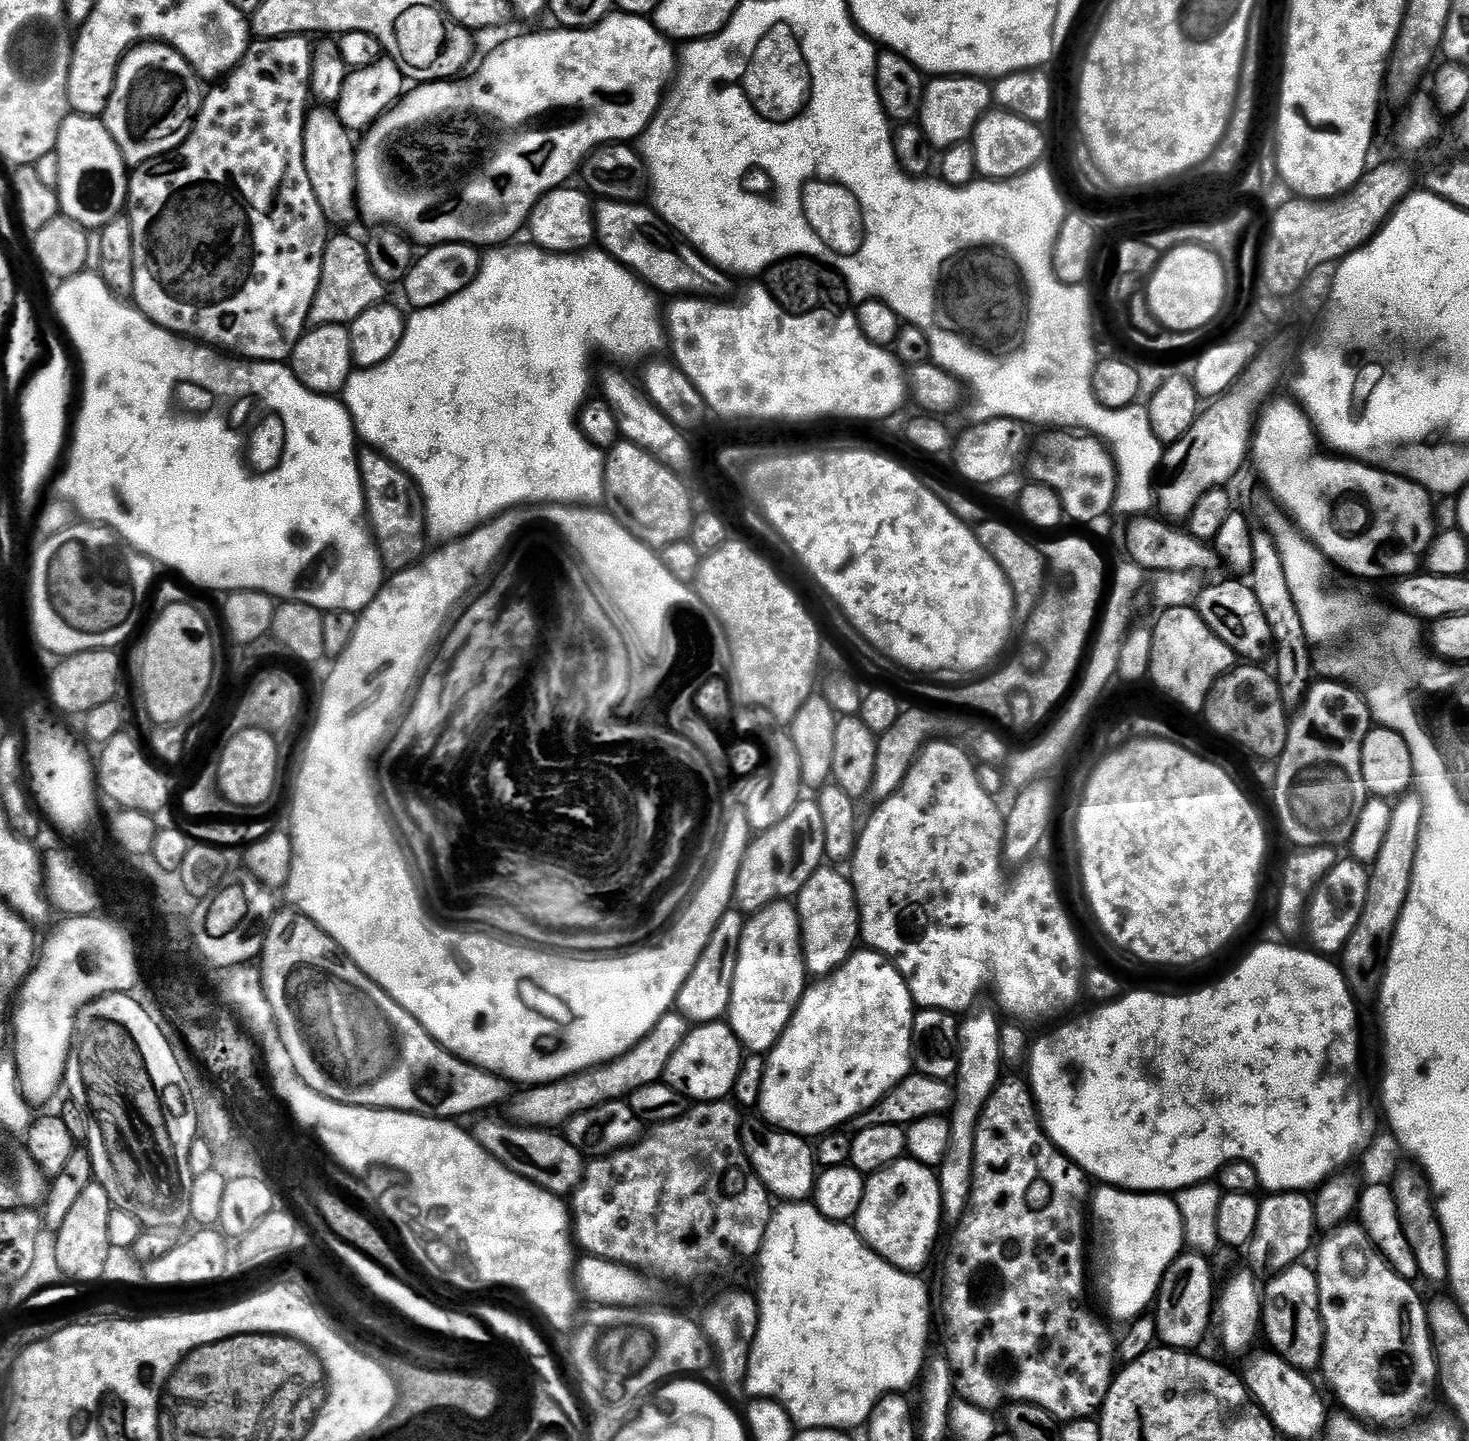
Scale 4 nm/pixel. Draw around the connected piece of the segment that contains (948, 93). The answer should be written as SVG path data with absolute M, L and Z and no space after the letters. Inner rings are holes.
M938 76L927 81L924 90L924 101L918 117L919 127L924 129L926 138L933 149L943 150L956 144L963 144L976 131L976 123L993 107L994 92L989 81L974 76Z

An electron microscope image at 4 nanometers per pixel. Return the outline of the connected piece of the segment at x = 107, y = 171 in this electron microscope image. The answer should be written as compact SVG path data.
M69 114L56 139L60 186L58 208L63 215L89 230L99 230L121 213L128 199L129 169L103 119Z

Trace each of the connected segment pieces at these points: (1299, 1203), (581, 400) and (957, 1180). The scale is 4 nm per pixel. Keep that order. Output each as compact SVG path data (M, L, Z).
M1277 1192L1265 1195L1260 1200L1258 1226L1254 1230L1254 1238L1246 1249L1248 1260L1252 1263L1251 1271L1256 1274L1275 1274L1291 1264L1303 1261L1304 1255L1313 1251L1312 1235L1316 1231L1316 1206L1311 1195L1304 1192Z
M496 246L491 249L492 252L488 257L486 255L479 261L479 272L468 285L465 286L461 292L454 293L448 300L442 301L440 304L434 305L432 308L417 308L411 315L407 317L404 326L404 337L398 342L398 346L394 350L394 354L390 358L386 358L386 362L382 362L373 368L362 368L353 371L349 376L348 381L344 383L342 389L342 400L346 405L348 413L352 415L353 425L358 433L359 439L364 440L369 449L381 452L382 455L387 456L388 459L396 463L396 467L404 469L408 473L408 477L412 479L412 483L416 485L419 495L422 497L422 507L424 510L424 526L426 529L426 536L429 541L440 540L436 542L451 542L457 538L463 537L465 534L473 531L477 526L497 517L501 512L506 512L510 508L517 506L540 506L548 500L549 505L563 504L565 506L576 506L583 502L585 505L592 506L597 502L595 500L603 501L606 493L604 491L604 462L606 459L605 453L601 449L595 448L581 434L578 423L578 411L585 403L588 392L588 347L591 344L597 344L604 352L609 352L612 356L640 356L643 352L652 352L660 343L665 343L666 332L662 327L662 308L656 305L657 297L638 279L636 273L631 272L629 268L619 264L613 256L609 256L603 250L585 250L575 254L565 254L562 252L546 252L543 248L529 246L529 248L508 248L512 246Z
M984 1008L981 1012L973 1011L973 1016L965 1015L959 1021L960 1026L960 1061L956 1067L954 1077L954 1103L950 1109L950 1123L952 1125L952 1137L950 1146L946 1150L946 1158L938 1166L938 1179L940 1181L940 1206L945 1217L952 1222L959 1221L964 1215L964 1209L968 1207L968 1201L972 1199L972 1171L974 1170L974 1146L976 1145L976 1123L980 1118L980 1111L985 1101L992 1096L992 1091L1001 1083L1000 1066L1000 1029L1001 1021L996 1021L996 1016L990 1009Z

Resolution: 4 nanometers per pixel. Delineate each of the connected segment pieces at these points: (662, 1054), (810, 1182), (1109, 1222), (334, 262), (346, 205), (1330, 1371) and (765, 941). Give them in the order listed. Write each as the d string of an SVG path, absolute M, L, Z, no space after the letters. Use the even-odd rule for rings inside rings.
M669 1010L629 1052L624 1052L615 1060L524 1090L520 1097L519 1095L515 1097L515 1100L517 1099L515 1119L536 1128L556 1130L579 1111L592 1108L593 1105L601 1104L605 1100L624 1100L634 1090L646 1084L655 1084L663 1077L674 1050L682 1046L689 1031L689 1021L685 1020L679 1011Z
M745 1119L740 1126L740 1141L748 1161L773 1197L784 1202L804 1202L813 1195L818 1175L813 1145L803 1136L781 1132L763 1119Z
M1111 1186L1097 1189L1090 1200L1090 1212L1096 1215L1100 1232L1108 1243L1104 1277L1100 1280L1104 1308L1116 1320L1139 1320L1153 1307L1164 1271L1185 1247L1180 1211L1168 1194L1141 1194Z
M329 235L328 245L322 258L322 278L318 282L318 294L314 294L314 302L310 306L308 324L317 328L331 324L347 326L358 318L358 314L376 307L377 304L385 303L384 291L386 291L386 285L378 278L378 274L374 274L374 266L370 266L364 240L356 236Z
M316 106L309 111L308 118L304 121L304 161L306 174L310 174L310 186L314 186L318 206L322 206L329 225L354 223L356 196L358 200L358 148L354 143L353 133L348 131L348 127L341 122L331 107Z
M1344 1222L1329 1232L1332 1233L1321 1244L1319 1241L1314 1263L1320 1291L1320 1317L1324 1323L1322 1373L1353 1417L1364 1422L1373 1420L1376 1424L1408 1420L1438 1388L1436 1347L1428 1329L1426 1300L1416 1293L1417 1285L1413 1281L1402 1278L1390 1267L1359 1223Z
M777 902L749 915L738 950L734 990L726 1017L728 1027L749 1053L767 1054L779 1042L796 1013L797 1004L804 997L804 976L806 969L800 943L799 911L791 903Z

